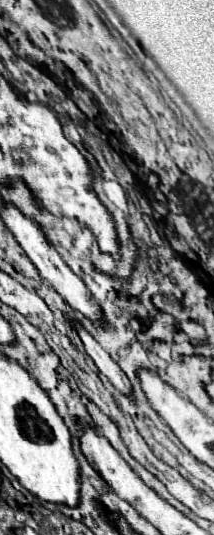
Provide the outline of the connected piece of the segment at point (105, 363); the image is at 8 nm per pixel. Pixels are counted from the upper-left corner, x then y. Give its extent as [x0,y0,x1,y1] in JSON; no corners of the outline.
[69,318,131,394]

